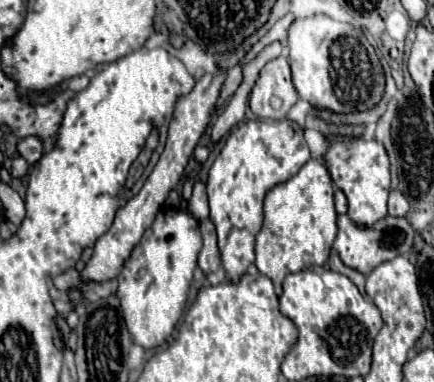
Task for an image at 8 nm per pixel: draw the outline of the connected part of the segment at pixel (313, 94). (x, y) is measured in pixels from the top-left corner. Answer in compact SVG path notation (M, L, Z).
M313 15L291 23L287 45L293 85L299 97L315 109L355 113L369 111L381 101L385 89L383 67L361 29L355 29L349 23L339 23L327 15Z

